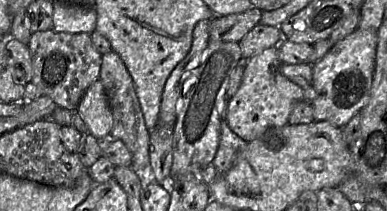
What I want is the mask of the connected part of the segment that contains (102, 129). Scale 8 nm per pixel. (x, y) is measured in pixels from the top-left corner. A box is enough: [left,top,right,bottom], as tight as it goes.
[77,80,113,141]

